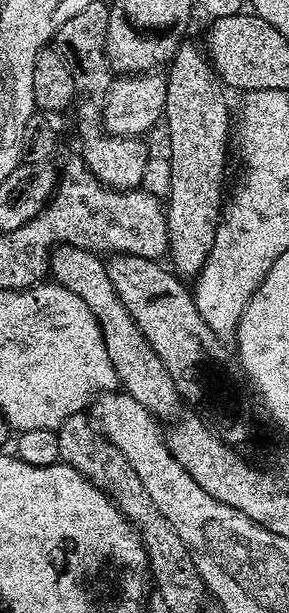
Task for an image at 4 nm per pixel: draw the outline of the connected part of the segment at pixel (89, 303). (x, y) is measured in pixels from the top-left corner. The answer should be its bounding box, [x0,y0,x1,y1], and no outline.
[50,246,182,419]

